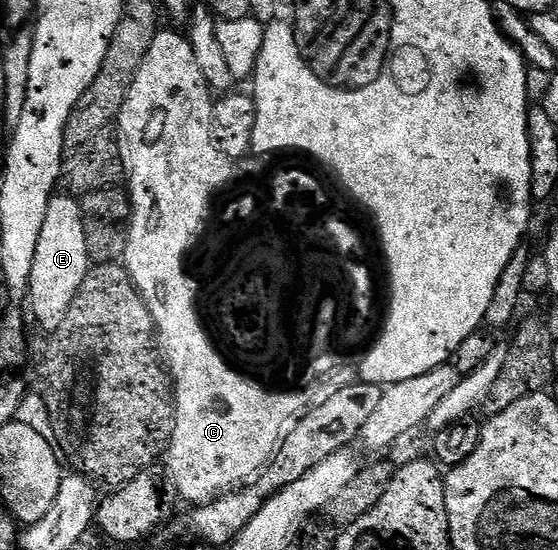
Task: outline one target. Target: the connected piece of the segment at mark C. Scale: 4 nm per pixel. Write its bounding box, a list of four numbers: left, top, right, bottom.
[115,29,302,505]

